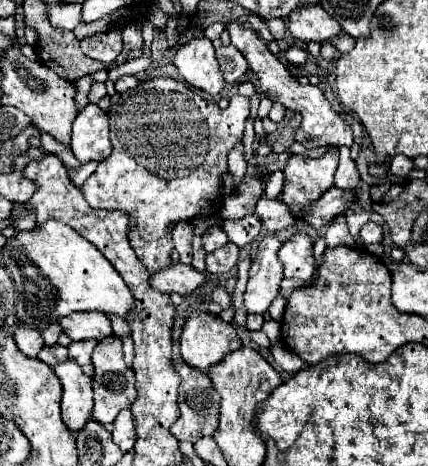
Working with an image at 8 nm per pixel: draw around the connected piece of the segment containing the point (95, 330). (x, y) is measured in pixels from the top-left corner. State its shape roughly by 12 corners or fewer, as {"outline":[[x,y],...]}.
{"outline":[[73,312],[57,320],[71,340],[113,334],[105,314]]}

